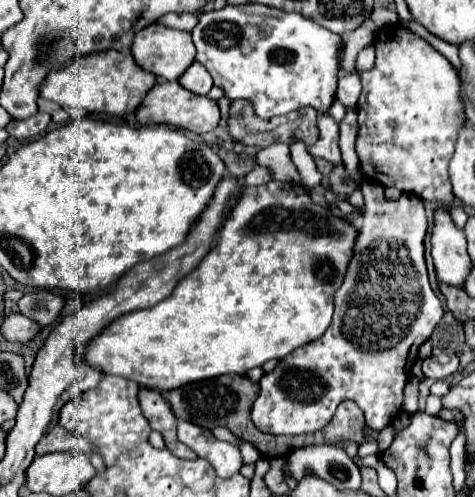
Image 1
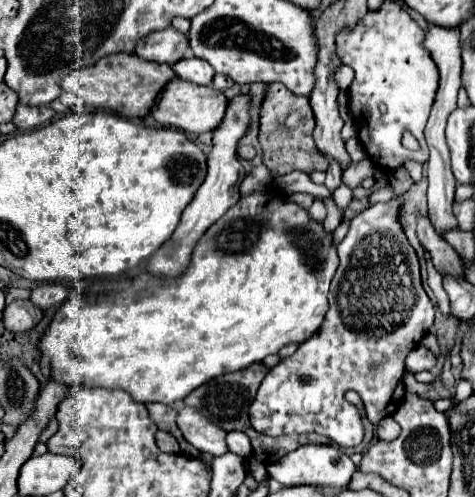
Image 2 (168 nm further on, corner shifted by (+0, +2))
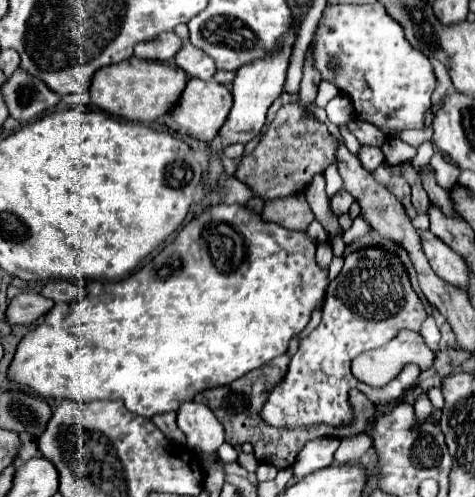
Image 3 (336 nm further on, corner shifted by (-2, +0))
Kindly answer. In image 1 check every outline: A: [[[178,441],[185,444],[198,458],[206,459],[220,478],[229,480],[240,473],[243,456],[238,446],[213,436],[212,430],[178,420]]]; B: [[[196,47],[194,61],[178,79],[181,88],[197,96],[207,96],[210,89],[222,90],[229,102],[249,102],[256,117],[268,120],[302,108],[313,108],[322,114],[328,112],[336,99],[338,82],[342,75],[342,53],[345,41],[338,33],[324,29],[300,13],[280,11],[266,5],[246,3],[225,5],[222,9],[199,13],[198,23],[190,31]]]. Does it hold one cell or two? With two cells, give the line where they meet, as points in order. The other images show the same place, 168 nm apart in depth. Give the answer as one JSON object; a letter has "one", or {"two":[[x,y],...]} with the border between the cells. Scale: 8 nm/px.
{"A":"one","B":{"two":[[196,61],[208,72],[213,85]]}}

